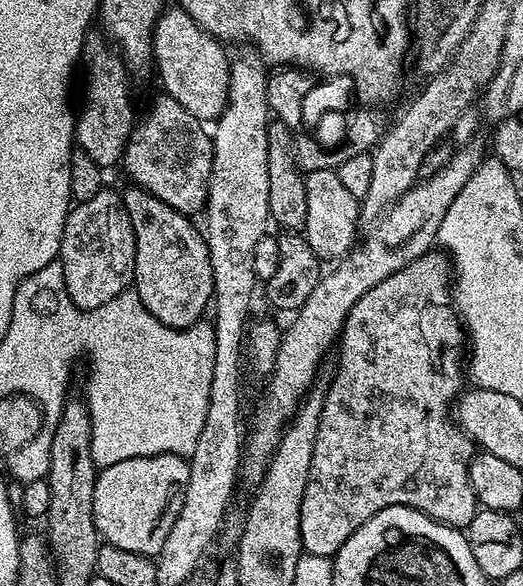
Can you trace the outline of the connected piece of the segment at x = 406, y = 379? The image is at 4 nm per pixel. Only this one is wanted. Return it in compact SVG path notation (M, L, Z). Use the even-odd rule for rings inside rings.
M431 249L426 255L416 257L416 261L412 261L408 265L404 265L404 269L400 269L396 273L392 273L392 277L384 277L384 281L380 281L380 285L372 285L372 289L368 289L368 293L364 293L364 297L360 297L360 301L356 301L356 305L352 305L352 309L346 318L346 324L342 326L342 334L340 342L336 347L336 355L338 351L338 368L334 371L334 380L329 380L326 389L326 400L324 401L324 409L320 417L320 429L316 433L316 441L314 442L314 452L312 453L312 465L310 466L310 476L308 477L308 485L304 489L304 499L300 501L300 537L302 538L302 549L307 555L325 555L332 557L340 549L340 545L344 545L344 541L348 541L348 537L352 537L352 533L356 533L356 529L360 529L360 525L364 525L364 521L368 521L372 517L376 517L376 513L380 513L380 509L388 509L389 507L411 507L420 513L424 513L428 517L432 517L441 523L447 523L450 527L465 529L472 521L472 517L480 509L478 506L478 498L476 493L472 493L472 481L468 477L468 469L470 461L476 454L475 444L469 435L458 426L457 422L452 418L452 404L457 400L460 392L463 390L462 375L464 379L464 327L460 322L460 316L455 310L452 303L452 264L441 250Z

